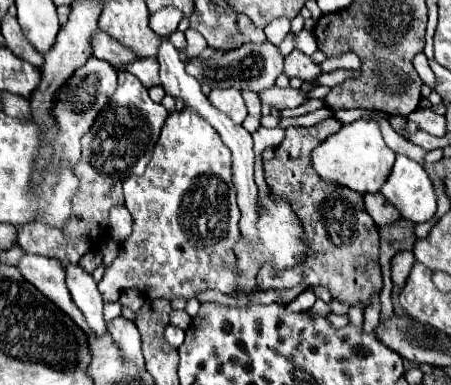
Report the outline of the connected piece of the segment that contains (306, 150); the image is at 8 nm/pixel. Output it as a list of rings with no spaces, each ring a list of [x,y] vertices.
[[[335,118],[323,120],[311,128],[287,128],[285,140],[275,148],[273,160],[265,162],[265,182],[275,198],[287,198],[305,230],[307,254],[295,268],[275,270],[263,264],[259,270],[259,290],[287,290],[299,284],[327,288],[333,300],[347,306],[369,306],[371,298],[381,292],[383,278],[379,268],[379,234],[373,218],[365,212],[363,196],[345,186],[323,182],[311,166],[311,150],[335,134],[343,124]]]

